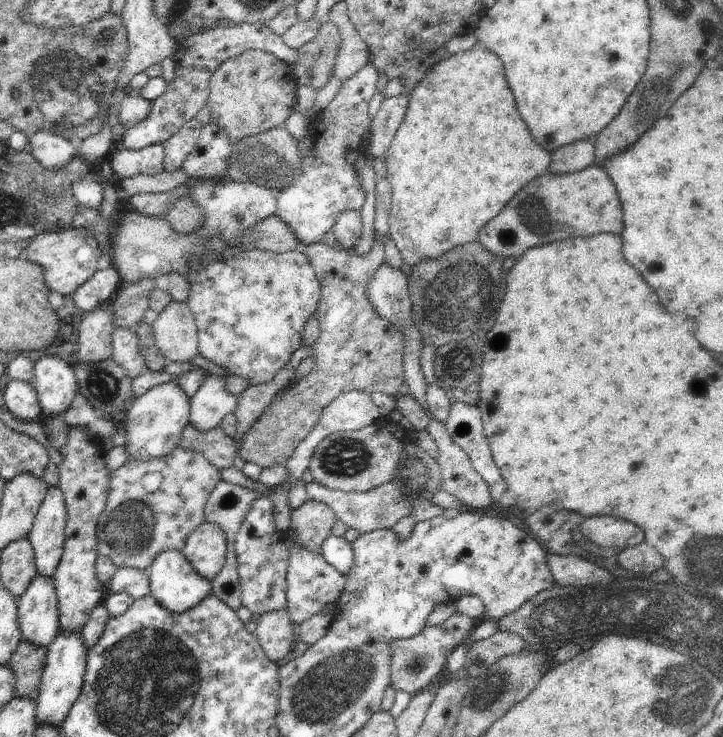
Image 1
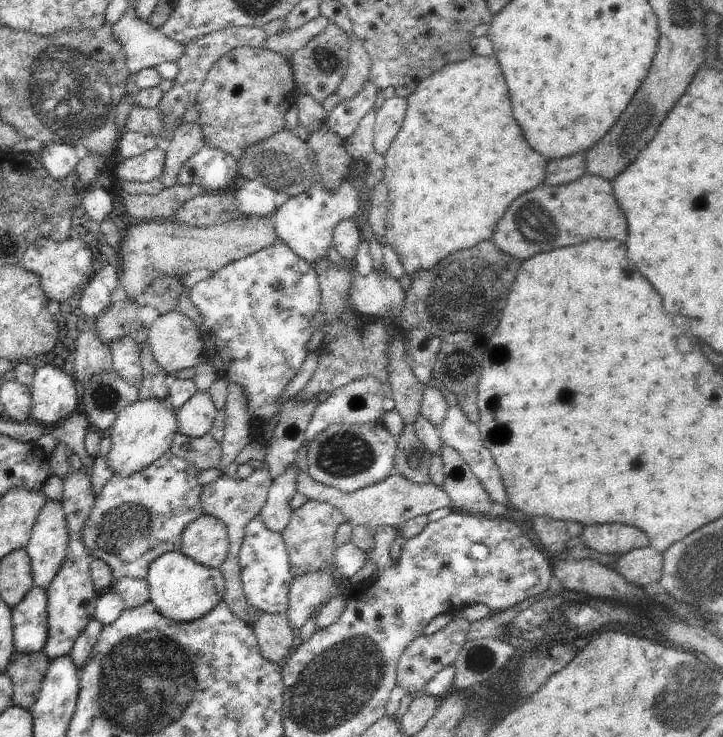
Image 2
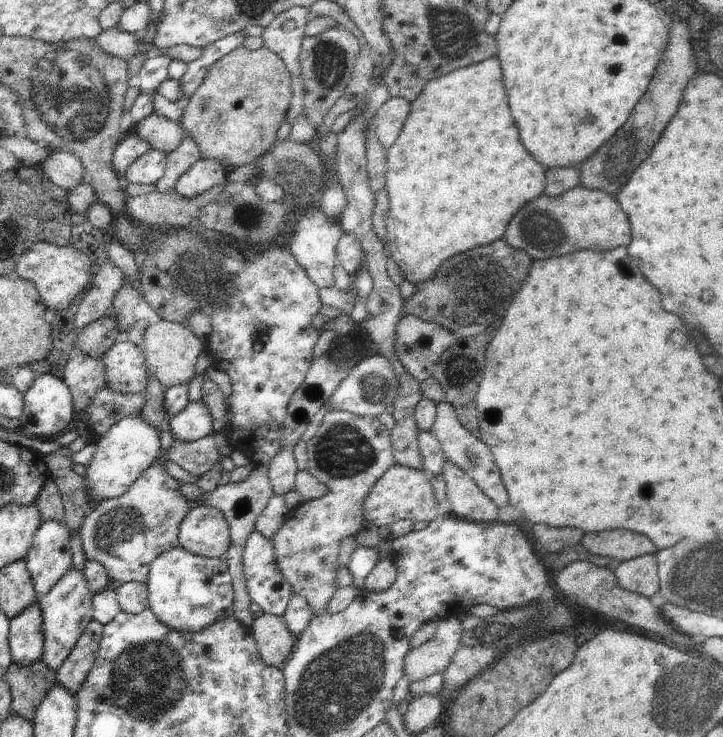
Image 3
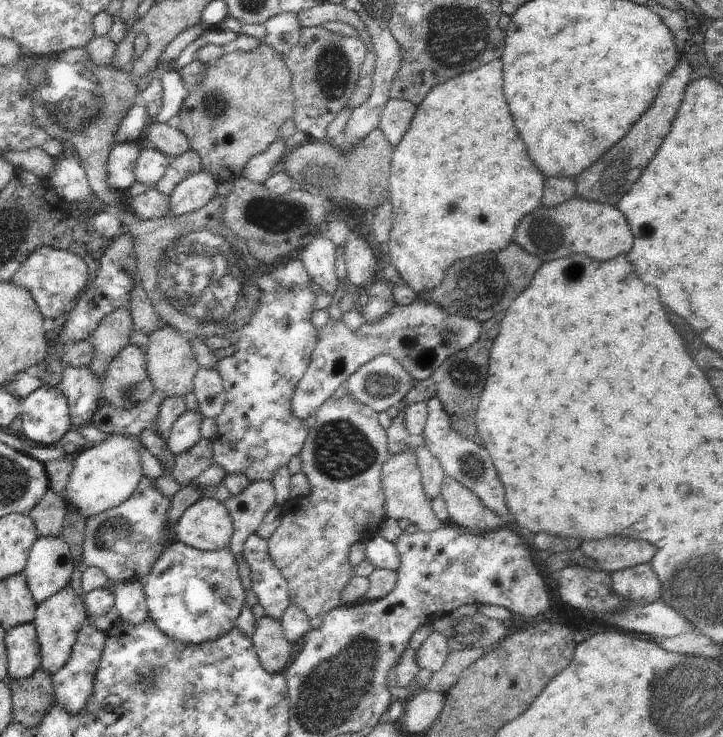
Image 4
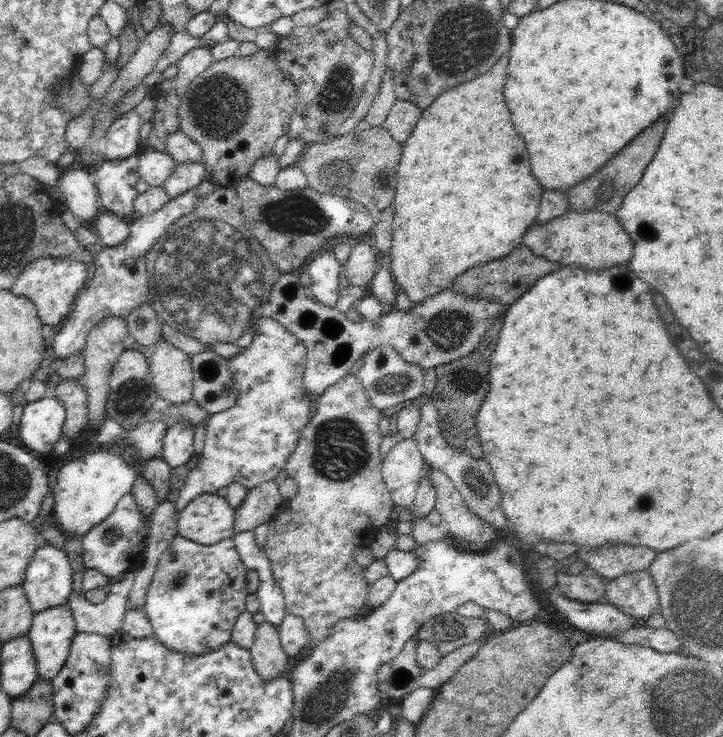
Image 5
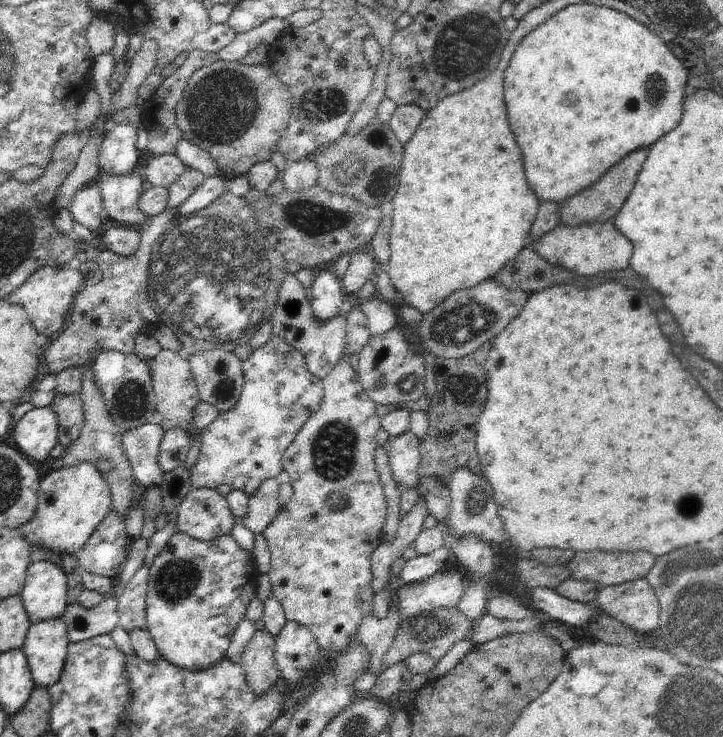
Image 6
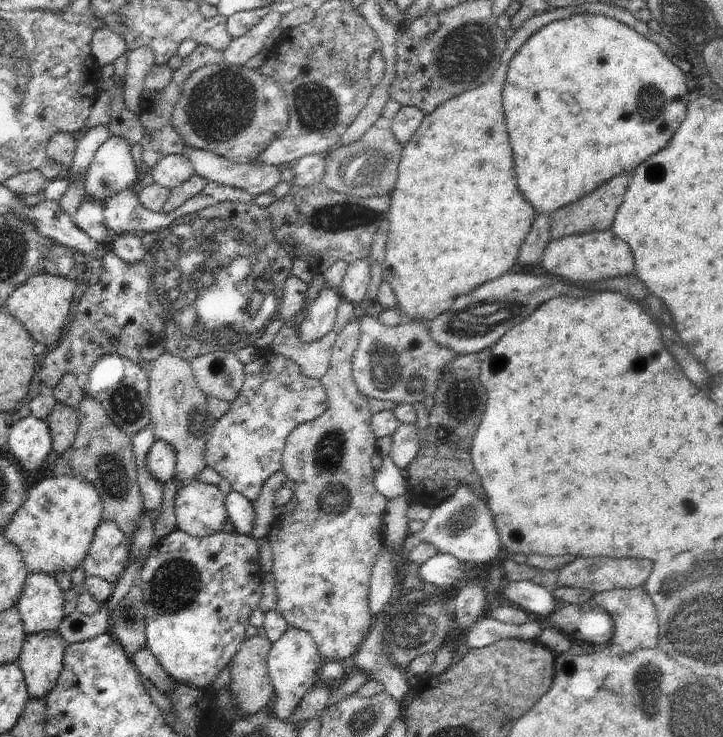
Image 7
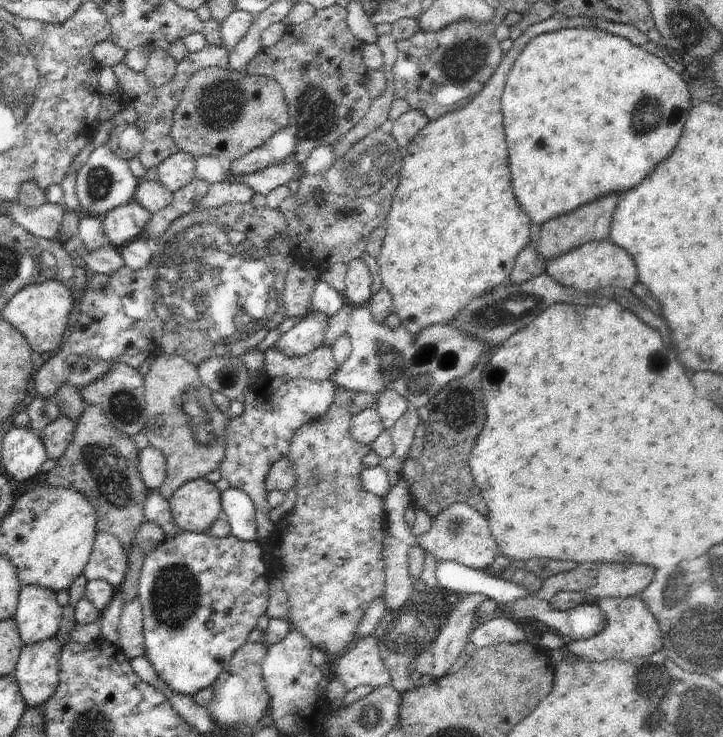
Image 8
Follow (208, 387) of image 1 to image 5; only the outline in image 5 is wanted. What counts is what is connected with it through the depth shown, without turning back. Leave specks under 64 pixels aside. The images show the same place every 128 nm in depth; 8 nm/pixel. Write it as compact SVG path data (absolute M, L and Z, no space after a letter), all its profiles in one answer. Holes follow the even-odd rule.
M178 422L168 429L163 440L161 457L174 469L187 464L195 454L195 427L188 422Z

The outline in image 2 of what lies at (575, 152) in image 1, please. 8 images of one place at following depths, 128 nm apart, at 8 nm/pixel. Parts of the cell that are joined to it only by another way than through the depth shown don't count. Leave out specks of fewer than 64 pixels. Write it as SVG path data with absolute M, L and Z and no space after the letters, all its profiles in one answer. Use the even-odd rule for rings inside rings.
M580 153L563 159L552 159L546 167L544 184L560 186L577 181L585 174L585 154Z

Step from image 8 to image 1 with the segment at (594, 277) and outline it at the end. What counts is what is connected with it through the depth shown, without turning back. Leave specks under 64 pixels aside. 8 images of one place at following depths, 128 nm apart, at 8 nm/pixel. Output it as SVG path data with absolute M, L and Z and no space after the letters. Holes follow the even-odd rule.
M598 165L567 175L546 171L529 182L478 233L480 241L491 253L521 259L532 247L556 240L582 239L600 233L622 234L622 206L610 175Z

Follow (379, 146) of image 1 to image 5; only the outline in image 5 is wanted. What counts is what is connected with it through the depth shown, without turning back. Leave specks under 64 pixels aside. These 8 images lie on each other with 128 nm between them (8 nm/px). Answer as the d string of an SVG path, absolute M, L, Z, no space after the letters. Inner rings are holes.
M396 100L382 126L387 132L390 132L394 140L400 145L404 145L408 136L412 134L412 130L416 127L418 120L420 120L421 115L422 111L414 104Z

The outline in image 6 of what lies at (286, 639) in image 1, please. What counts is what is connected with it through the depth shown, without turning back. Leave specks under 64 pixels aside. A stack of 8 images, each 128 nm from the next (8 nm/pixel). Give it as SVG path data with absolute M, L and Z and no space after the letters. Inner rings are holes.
M266 629L256 631L244 647L239 663L244 669L246 684L257 697L263 697L278 682L274 649L275 638Z

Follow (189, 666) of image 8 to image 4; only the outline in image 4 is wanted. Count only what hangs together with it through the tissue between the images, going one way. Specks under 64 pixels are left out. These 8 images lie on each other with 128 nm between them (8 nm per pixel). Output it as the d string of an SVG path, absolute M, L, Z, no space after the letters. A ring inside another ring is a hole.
M177 540L154 562L144 588L149 618L170 638L186 644L198 645L206 640L216 640L235 628L236 621L245 605L246 592L238 576L236 556L229 546L212 552L200 551Z

